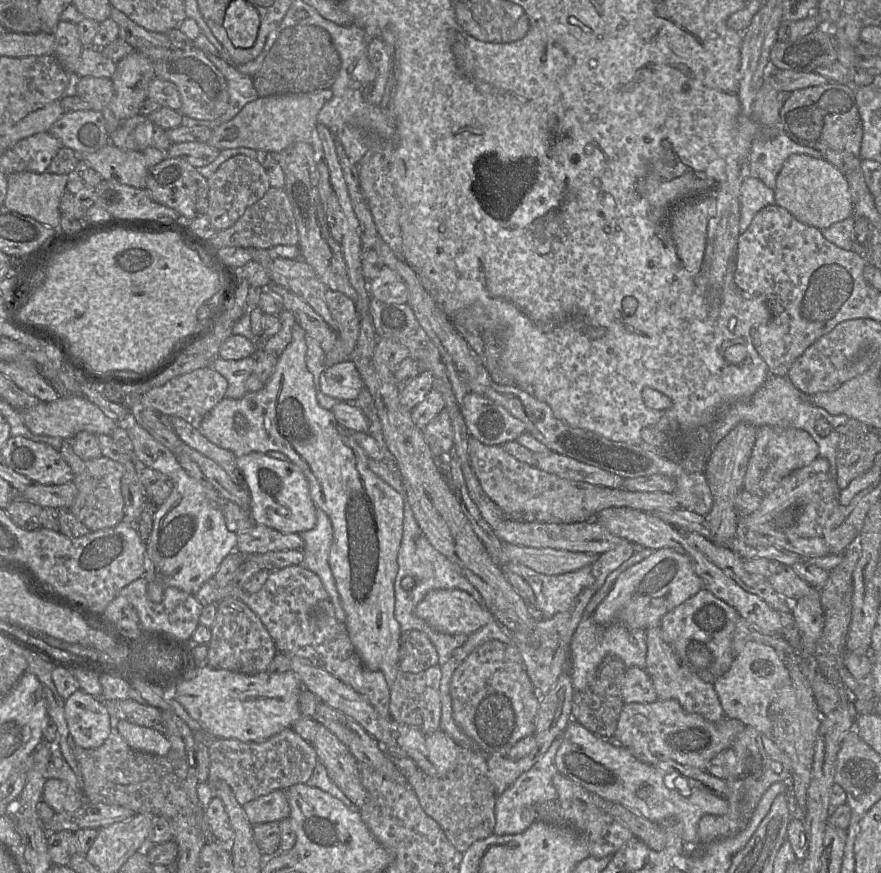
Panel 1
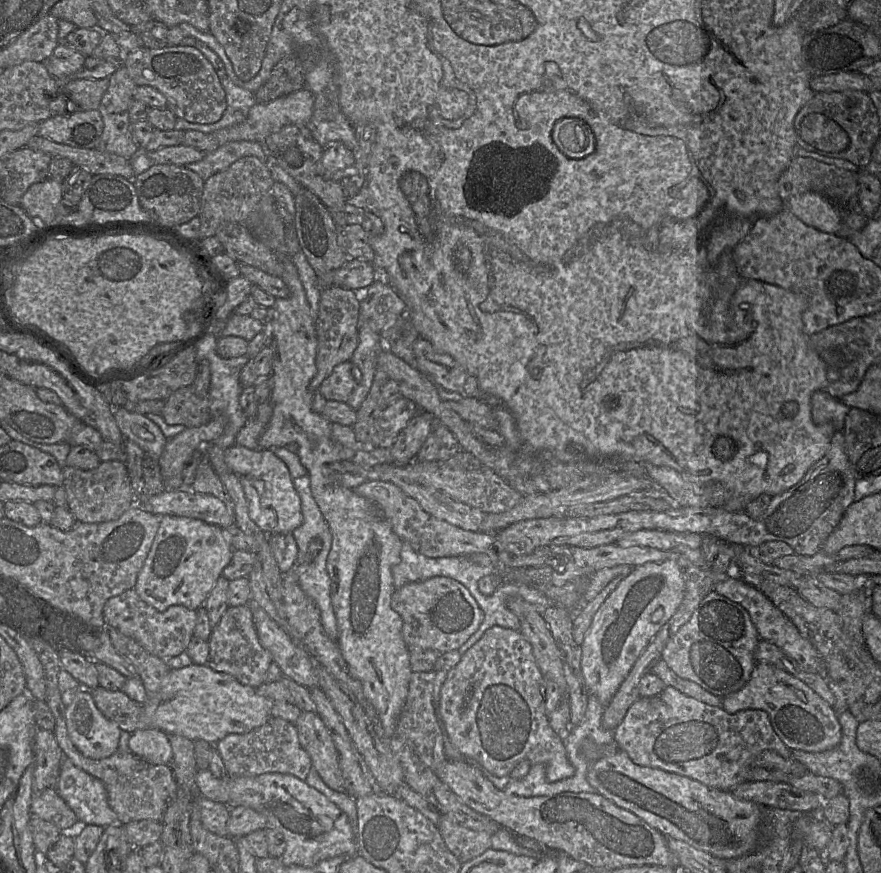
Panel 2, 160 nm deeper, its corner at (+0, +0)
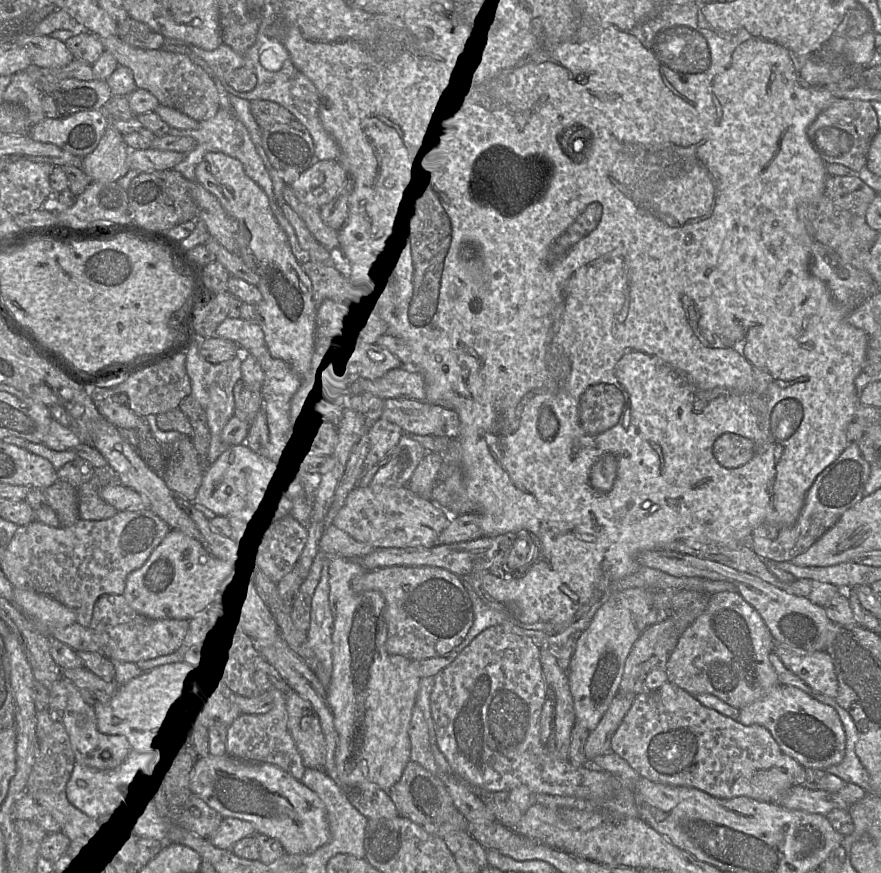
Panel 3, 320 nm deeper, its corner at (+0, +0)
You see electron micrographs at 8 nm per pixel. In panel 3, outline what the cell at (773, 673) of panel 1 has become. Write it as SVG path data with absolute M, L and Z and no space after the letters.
M778 684L760 699L739 709L738 722L765 727L780 749L804 768L825 770L840 763L845 755L846 736L836 710L790 685Z

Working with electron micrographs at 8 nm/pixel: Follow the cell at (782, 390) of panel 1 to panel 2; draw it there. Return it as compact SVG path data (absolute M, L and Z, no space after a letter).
M819 390L813 393L811 404L813 422L820 424L830 422L836 431L842 431L850 408L840 399L830 396L824 390Z

